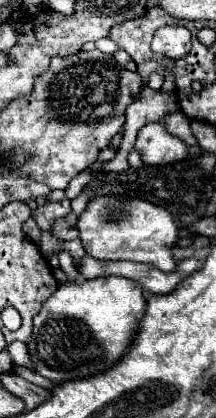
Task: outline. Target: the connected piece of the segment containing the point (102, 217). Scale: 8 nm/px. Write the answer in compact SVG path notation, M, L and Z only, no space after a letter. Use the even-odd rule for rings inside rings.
M99 196L91 200L87 210L79 216L77 230L85 252L97 260L131 260L153 264L163 272L177 270L171 248L179 242L181 226L163 206L147 204L145 200L111 202L107 196Z

